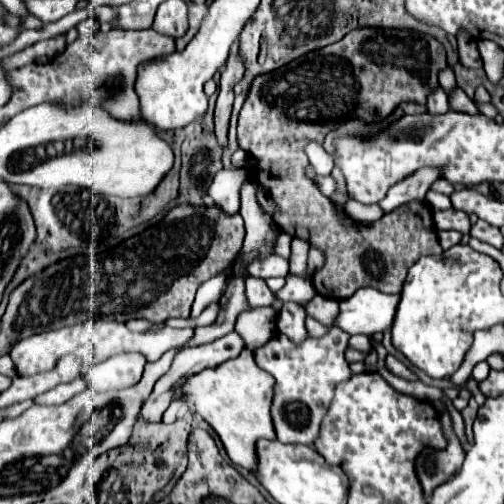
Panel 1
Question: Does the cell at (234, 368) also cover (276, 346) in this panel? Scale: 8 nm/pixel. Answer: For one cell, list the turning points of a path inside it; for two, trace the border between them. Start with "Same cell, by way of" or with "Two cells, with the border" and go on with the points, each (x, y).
Two cells, with the border (254, 351), (254, 360), (257, 362), (257, 365), (263, 371), (272, 375), (274, 379), (273, 402), (270, 404), (270, 414), (276, 437)

